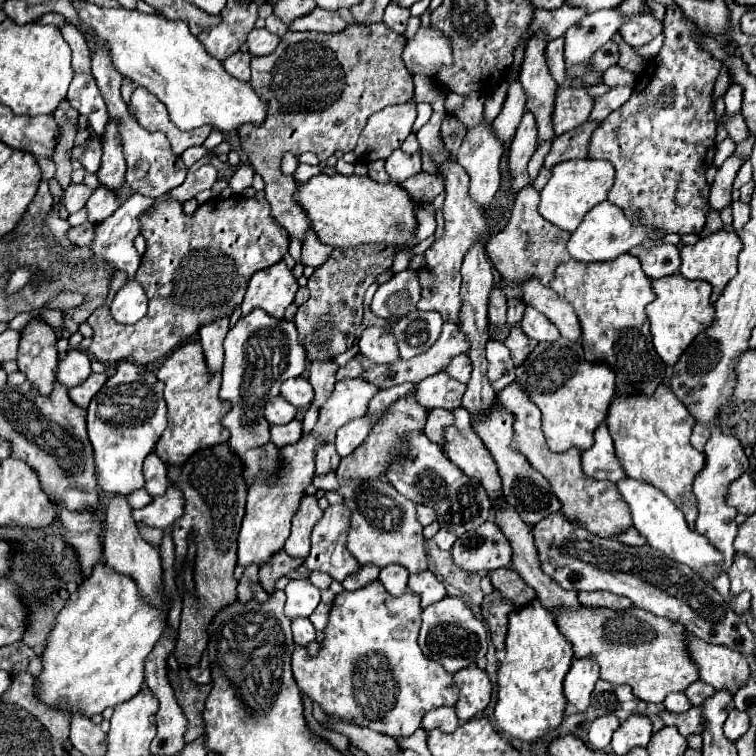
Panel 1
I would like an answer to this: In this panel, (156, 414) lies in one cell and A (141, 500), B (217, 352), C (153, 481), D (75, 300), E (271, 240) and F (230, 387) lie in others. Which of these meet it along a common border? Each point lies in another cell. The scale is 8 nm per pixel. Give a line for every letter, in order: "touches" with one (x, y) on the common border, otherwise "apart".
A: touches (135, 490)
B: apart
C: touches (142, 469)
D: apart
E: touches (130, 362)
F: apart

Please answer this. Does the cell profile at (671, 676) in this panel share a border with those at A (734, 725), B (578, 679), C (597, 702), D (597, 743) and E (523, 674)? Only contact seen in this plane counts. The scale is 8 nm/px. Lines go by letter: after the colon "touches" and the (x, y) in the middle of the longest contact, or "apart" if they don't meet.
A: apart
B: touches (591, 659)
C: touches (627, 685)
D: apart
E: touches (563, 634)

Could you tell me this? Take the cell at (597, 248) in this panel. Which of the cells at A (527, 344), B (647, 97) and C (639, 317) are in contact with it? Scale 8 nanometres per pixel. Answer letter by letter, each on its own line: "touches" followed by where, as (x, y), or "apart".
A: apart
B: touches (636, 215)
C: touches (598, 262)

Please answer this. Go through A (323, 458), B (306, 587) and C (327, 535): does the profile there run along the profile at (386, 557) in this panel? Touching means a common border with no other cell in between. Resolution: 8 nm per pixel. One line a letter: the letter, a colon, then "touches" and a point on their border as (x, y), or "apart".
A: touches (325, 474)
B: apart
C: touches (347, 535)

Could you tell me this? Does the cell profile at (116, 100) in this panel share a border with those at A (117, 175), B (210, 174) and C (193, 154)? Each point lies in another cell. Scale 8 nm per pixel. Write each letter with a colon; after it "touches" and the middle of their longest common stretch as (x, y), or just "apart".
A: touches (121, 147)
B: touches (178, 185)
C: touches (182, 163)

